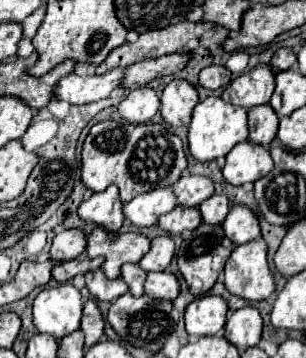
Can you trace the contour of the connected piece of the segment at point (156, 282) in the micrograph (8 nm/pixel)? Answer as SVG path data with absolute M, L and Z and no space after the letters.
M148 272L144 282L144 294L158 300L174 300L180 292L180 284L170 272Z

